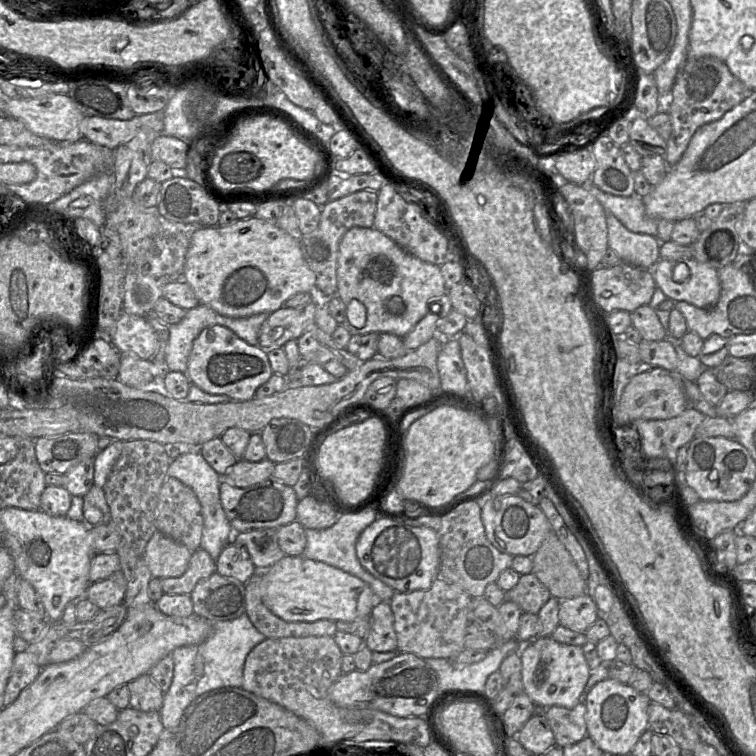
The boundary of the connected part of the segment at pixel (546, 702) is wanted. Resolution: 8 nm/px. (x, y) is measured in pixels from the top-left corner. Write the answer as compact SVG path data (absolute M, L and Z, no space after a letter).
M538 636L529 643L521 644L523 644L523 647L519 654L522 662L524 693L537 707L575 707L579 703L579 697L584 691L590 677L590 669L587 665L582 647L558 643L551 636Z

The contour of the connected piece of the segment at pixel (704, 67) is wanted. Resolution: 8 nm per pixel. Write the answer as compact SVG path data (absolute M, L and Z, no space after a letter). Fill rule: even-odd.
M712 56L688 59L677 74L671 94L667 98L661 97L661 111L668 113L672 125L665 155L668 168L680 161L692 136L700 127L719 120L751 92L721 60Z

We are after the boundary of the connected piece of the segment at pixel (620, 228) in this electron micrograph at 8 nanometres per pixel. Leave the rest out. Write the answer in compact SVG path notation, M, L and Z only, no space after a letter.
M606 213L608 247L613 249L621 262L645 269L653 269L660 260L660 241L655 236L629 231L613 214Z

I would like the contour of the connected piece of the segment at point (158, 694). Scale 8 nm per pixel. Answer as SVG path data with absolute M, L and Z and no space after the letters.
M149 673L138 677L126 685L128 685L130 690L129 706L131 708L142 712L160 711L164 693L153 681Z

